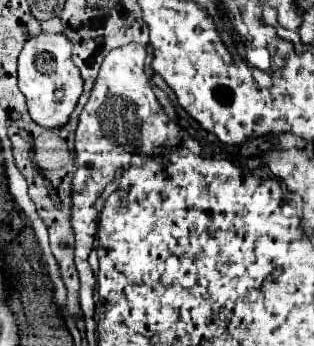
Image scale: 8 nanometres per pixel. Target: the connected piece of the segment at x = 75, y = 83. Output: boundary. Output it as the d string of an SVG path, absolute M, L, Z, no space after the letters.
M40 34L30 38L18 58L18 86L26 96L30 118L42 128L62 128L82 96L80 70L70 60L72 42L64 34Z

